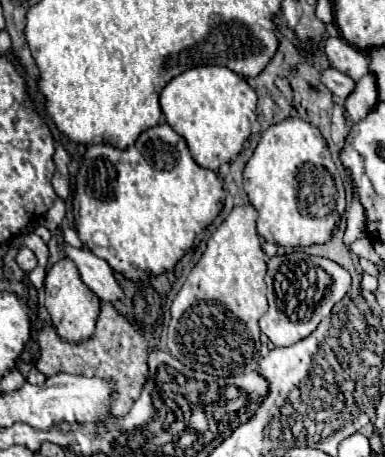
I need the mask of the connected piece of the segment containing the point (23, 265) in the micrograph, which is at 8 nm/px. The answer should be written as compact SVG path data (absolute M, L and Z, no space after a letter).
M20 247L18 255L16 255L16 263L18 263L18 267L22 271L28 273L28 271L32 271L36 267L36 257L34 257L34 253L28 247Z

